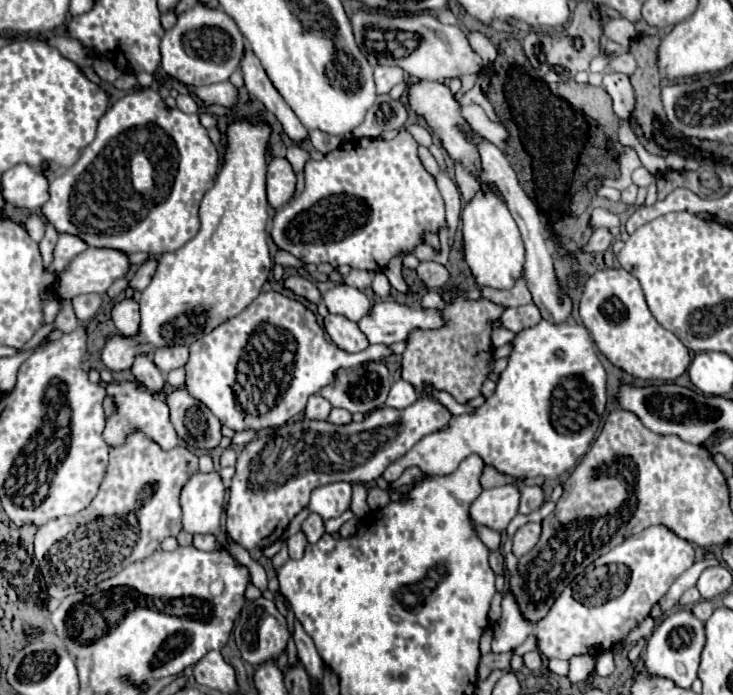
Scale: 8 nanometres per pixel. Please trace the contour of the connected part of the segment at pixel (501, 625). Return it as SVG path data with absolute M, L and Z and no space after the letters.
M510 590L504 592L502 616L494 624L492 632L492 652L512 652L534 632L534 624L528 622L524 614L520 614L520 606L516 606L516 598L512 598Z

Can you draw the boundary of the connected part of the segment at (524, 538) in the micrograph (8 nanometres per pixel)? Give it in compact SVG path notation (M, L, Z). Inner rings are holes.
M528 522L524 524L516 534L514 534L514 546L512 546L512 552L520 558L524 554L528 554L528 550L532 550L532 546L538 544L540 540L540 530L542 530L542 524L538 522Z

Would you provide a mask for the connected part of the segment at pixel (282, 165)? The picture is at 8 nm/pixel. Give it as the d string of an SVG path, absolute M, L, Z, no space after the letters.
M274 156L268 164L268 202L274 210L292 200L296 192L296 174L286 158Z

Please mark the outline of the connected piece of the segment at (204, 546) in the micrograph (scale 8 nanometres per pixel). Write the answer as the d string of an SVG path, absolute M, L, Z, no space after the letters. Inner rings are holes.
M206 534L206 536L194 536L194 542L192 542L192 546L196 546L198 550L216 550L218 548L218 544L216 544L216 536L212 536L212 534Z

